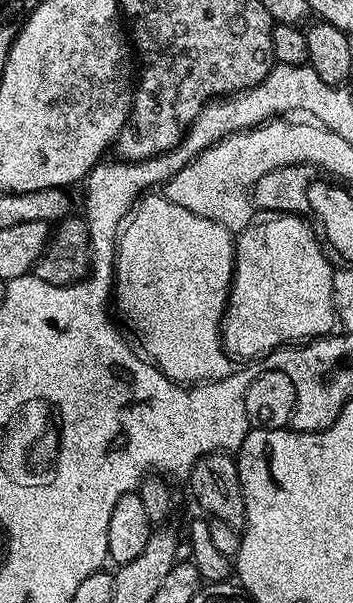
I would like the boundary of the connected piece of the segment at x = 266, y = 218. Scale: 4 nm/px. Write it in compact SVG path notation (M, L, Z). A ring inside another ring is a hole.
M262 211L249 225L241 230L235 240L234 253L234 277L231 281L230 298L227 301L226 316L223 318L222 346L224 350L233 358L250 359L259 355L263 356L266 352L272 351L282 346L316 339L321 336L329 336L337 326L337 313L334 309L334 275L333 264L325 253L317 234L312 233L306 225L307 220L301 216L291 213L280 213L274 211Z

